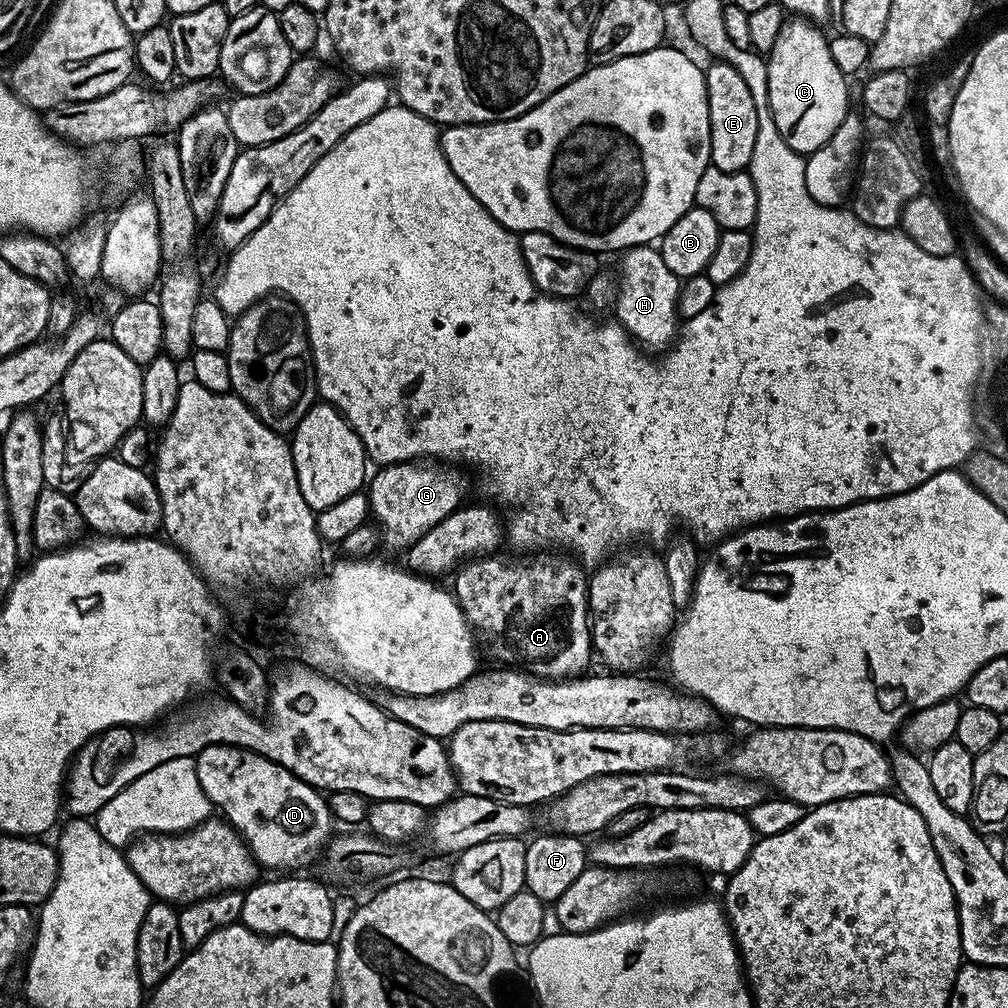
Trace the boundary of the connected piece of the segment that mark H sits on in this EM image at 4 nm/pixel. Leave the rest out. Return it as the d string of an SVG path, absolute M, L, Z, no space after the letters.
M640 244L636 248L626 248L619 260L620 276L615 277L614 309L616 308L617 316L615 319L641 349L667 349L678 335L678 298L681 277L675 276L670 266L662 262L662 254L656 246Z

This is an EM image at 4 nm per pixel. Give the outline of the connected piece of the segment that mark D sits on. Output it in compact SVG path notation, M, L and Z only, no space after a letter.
M211 744L194 759L206 798L248 843L257 864L265 869L304 870L319 856L321 859L334 836L332 811L321 789L302 782L286 766L232 744Z

